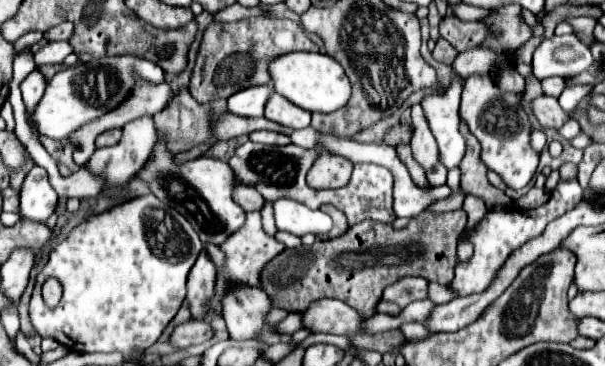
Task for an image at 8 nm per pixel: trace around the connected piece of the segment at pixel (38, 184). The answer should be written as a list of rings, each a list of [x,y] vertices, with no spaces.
[[[33,167],[23,181],[21,187],[21,205],[19,205],[19,221],[45,223],[57,207],[57,193],[49,185],[45,169]]]

